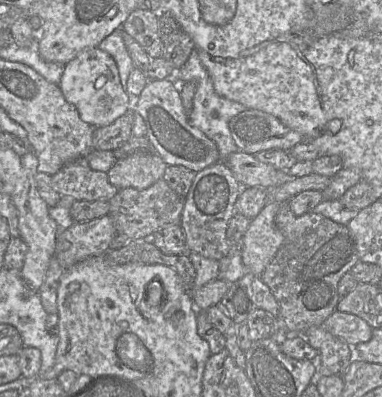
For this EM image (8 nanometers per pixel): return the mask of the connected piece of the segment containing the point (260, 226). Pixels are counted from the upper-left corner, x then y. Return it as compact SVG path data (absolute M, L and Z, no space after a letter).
M268 202L251 220L242 238L242 262L253 276L261 275L283 243L283 234L275 225L280 206L278 202Z

